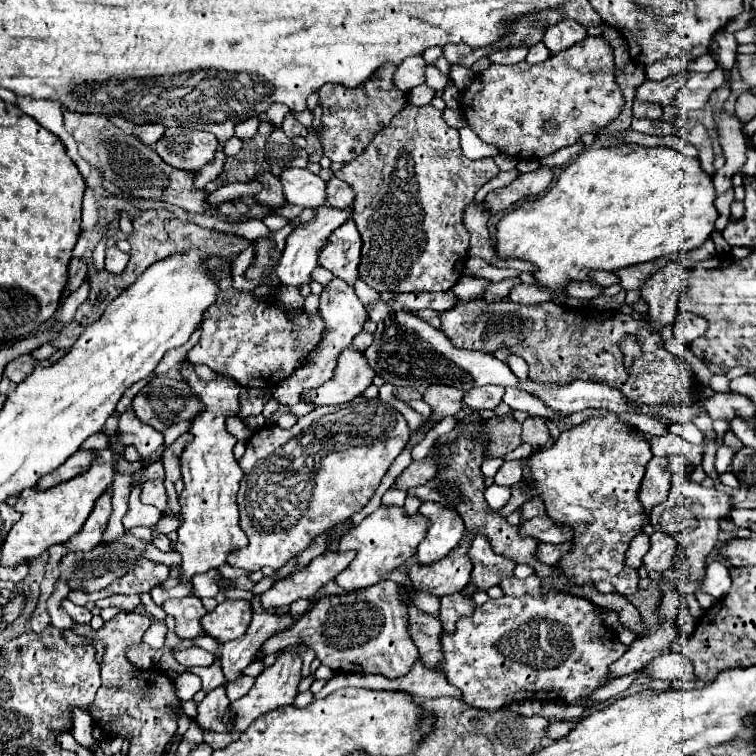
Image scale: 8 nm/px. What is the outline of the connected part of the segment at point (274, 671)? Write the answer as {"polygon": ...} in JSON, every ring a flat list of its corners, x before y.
{"polygon":[[287,649,271,667,267,667,257,679,255,679,255,685,251,687,251,691,241,697,239,701,231,703,231,717,229,717,229,723,227,723,227,729,229,733,243,733,259,715,267,713,267,711,273,711,277,707,283,707,283,705,291,705,297,697,297,687,301,683,301,657,295,649]]}

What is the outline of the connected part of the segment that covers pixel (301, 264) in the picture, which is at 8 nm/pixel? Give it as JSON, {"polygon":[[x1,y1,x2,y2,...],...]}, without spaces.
{"polygon":[[319,207,315,209,317,211,317,217,315,221,303,225,303,227,297,227,289,237,287,237,287,245,279,257,279,263,275,265,273,273,279,281,281,287,303,287,303,285,309,285,311,283,311,273,313,269,317,267,317,253,319,253,319,247,323,247,327,235,331,231,335,231,339,225,343,225,343,221,347,221,351,217,351,207,349,209,333,209,333,207]]}

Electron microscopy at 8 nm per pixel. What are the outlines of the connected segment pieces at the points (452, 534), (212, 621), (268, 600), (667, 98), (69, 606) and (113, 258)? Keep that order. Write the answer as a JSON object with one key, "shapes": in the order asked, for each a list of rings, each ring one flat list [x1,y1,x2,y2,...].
{"shapes":[[[423,503,417,511,429,521,429,529,425,539,417,547,417,563,419,565,433,565,449,555,461,541,465,525,459,513,439,507,439,503]],[[227,599,225,603,217,605,211,613,203,617,203,627,207,635,225,643,229,639,241,637,247,631,251,615,253,615,251,601]],[[325,551,323,555,315,557,305,569,279,579,269,591,261,595,263,609,275,609,283,605,291,605,297,599,313,599,315,593,335,579,355,557,355,551,337,553]],[[683,71,683,75,671,75,663,81,645,81,635,89,635,97,645,103,657,103,661,107,671,107,675,103,675,95,679,87,683,87,683,83,687,81,687,75,689,73]],[[63,599,61,601,61,607,65,609,65,613,75,621,75,623,89,623,91,621,91,611,87,611,85,607,79,607,75,603,71,603,69,599]],[[115,245,107,249,107,257,105,257,105,269,107,269,109,273,113,273,113,275,123,273,123,271,125,271,125,267,127,267,127,263,129,263,129,255,127,255,127,253,119,251]]]}

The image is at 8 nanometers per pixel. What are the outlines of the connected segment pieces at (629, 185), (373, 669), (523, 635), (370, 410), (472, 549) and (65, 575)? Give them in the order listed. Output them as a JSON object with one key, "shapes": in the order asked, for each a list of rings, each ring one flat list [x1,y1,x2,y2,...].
{"shapes":[[[623,145,615,149,589,149,559,173,557,183,541,199,525,201,499,219,495,255,501,261,531,261,535,265,533,277,539,285,563,291,571,281,591,281,591,271,617,271,701,247,715,229,719,215,713,201,711,177,699,167,697,159,673,147]],[[391,581,377,583,347,595,329,595,329,597,321,597,313,601,309,611,291,629,279,635,273,635,263,643,263,655,269,655,285,647,301,645,301,643,313,649,317,659,329,669,333,669,335,673,379,673,389,679,395,679,395,677,407,675,411,665,417,659,415,643,407,631,407,611,399,603,399,585]],[[551,591,545,597,503,595,501,599,489,599,485,605,479,605,471,617,459,619,453,633,441,633,441,649,441,671,445,671,451,685,463,691,465,701,479,709,497,711,519,699,547,703,551,701,551,691,569,705,587,705,585,699,609,683,609,667,627,651,627,645,611,635,591,601]],[[361,395,349,403,313,409,309,415,297,419,291,429,267,425,255,431,247,441,245,455,239,459,245,477,241,479,241,489,237,493,241,527,249,537,249,545,247,549,233,551,227,559,229,565,245,571,259,571,261,567,279,569,289,557,307,549,317,535,345,523,355,511,367,505,393,459,405,449,409,435,407,421,395,407,385,407,377,397,365,399]],[[469,531,471,541,469,541,469,551,467,557,473,563,473,573,471,581,477,585,477,591,487,591,493,585,499,585,499,581,507,575,513,575,515,561,503,555,495,555,491,541,479,533,479,531]],[[123,533,117,541,113,543,99,543,95,545,89,553,69,553,61,559,59,563,59,581,65,581,69,585,69,589,79,589,85,593,93,593,93,591,101,591,105,587,109,587,111,583,115,583,117,579,121,579,125,573,129,573,135,565,137,559,141,559,147,551,147,547,151,545,151,541,139,539,133,533]]]}

